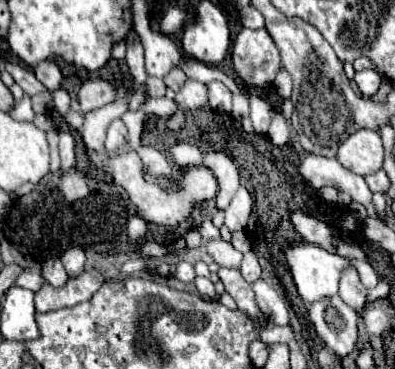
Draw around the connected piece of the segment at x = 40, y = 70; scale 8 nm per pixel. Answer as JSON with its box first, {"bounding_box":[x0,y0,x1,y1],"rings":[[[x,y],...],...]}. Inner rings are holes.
{"bounding_box":[35,60,63,90],"rings":[[[41,60],[37,66],[35,66],[35,76],[39,78],[41,84],[45,84],[45,88],[49,90],[57,90],[61,86],[61,80],[63,80],[63,74],[57,66],[55,60]]]}

